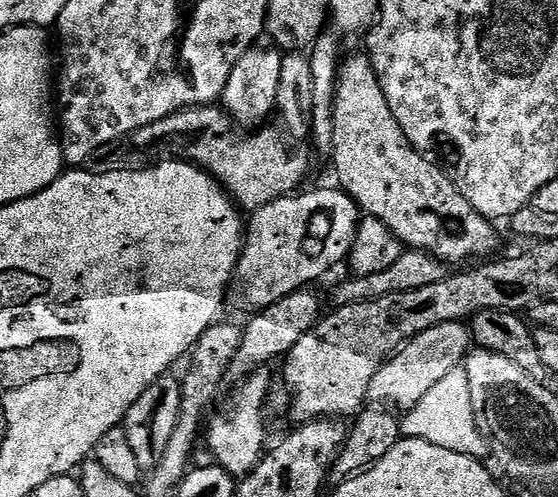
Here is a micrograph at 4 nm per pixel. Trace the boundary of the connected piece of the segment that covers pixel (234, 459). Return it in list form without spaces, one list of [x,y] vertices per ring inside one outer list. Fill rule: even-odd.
[[[259,369],[241,384],[234,400],[209,422],[204,439],[210,442],[213,462],[226,470],[229,475],[245,477],[253,471],[267,450],[266,444],[266,398],[270,395],[269,370]]]

